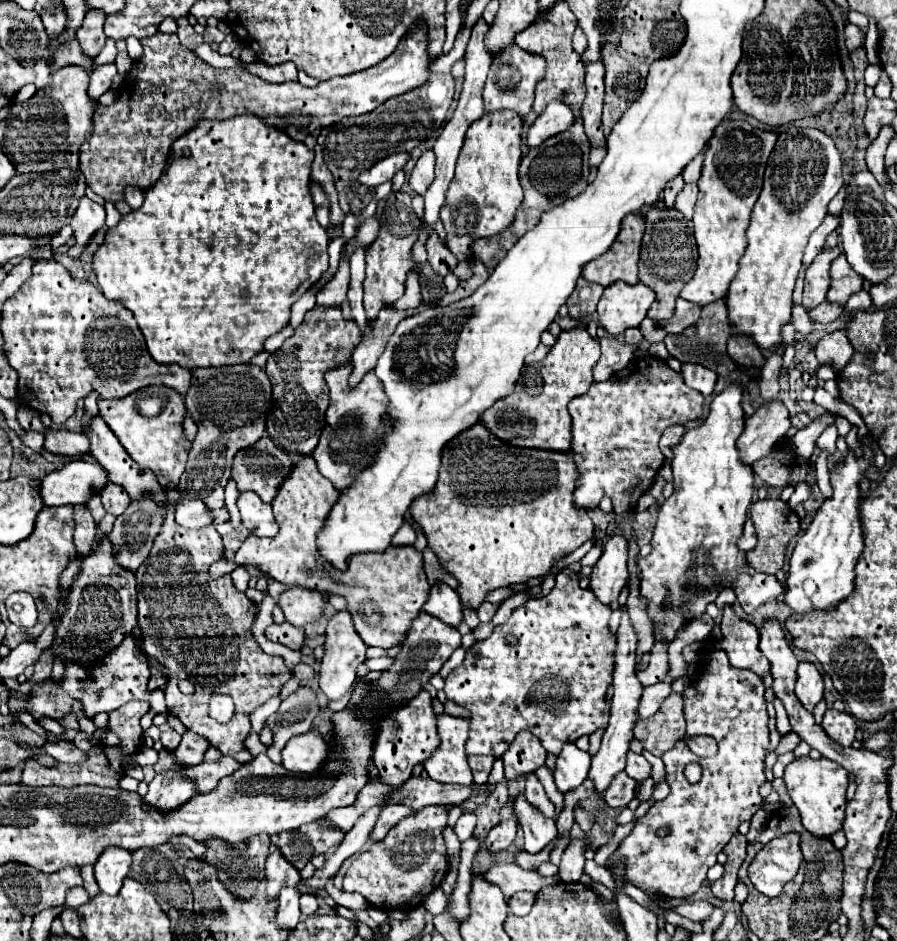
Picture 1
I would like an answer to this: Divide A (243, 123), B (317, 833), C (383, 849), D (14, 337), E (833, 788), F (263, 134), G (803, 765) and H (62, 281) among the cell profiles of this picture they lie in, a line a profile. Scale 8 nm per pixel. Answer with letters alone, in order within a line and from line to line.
A F
B
C
D H
E G

